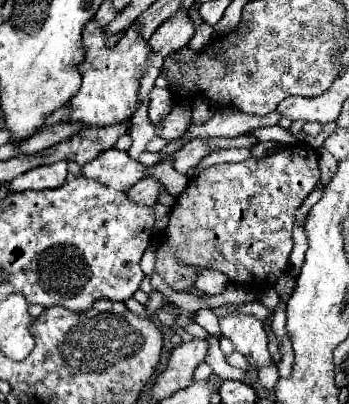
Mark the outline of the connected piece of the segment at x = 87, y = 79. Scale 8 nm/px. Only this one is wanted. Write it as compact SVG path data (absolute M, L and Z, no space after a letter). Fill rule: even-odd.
M90 21L84 27L82 47L84 47L84 61L82 65L78 65L82 75L82 87L78 95L70 101L70 115L60 123L104 127L128 121L130 115L136 111L136 93L140 87L140 79L148 69L148 55L150 55L148 43L140 37L140 33L134 27L130 27L116 47L106 49L106 37L102 29L94 21Z

